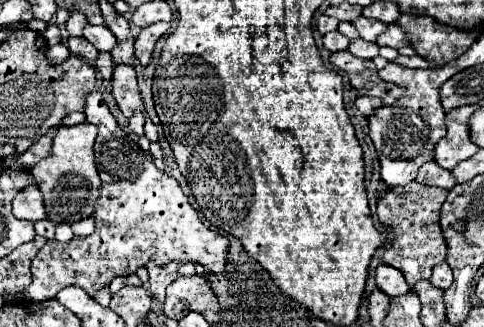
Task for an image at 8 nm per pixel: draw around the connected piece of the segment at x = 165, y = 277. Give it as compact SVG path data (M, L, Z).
M148 261L146 265L148 273L150 273L150 293L152 297L156 297L158 301L164 301L164 291L168 287L168 283L172 283L172 279L180 277L180 275L204 275L204 267L198 263L166 263L166 265L156 265L154 261Z

